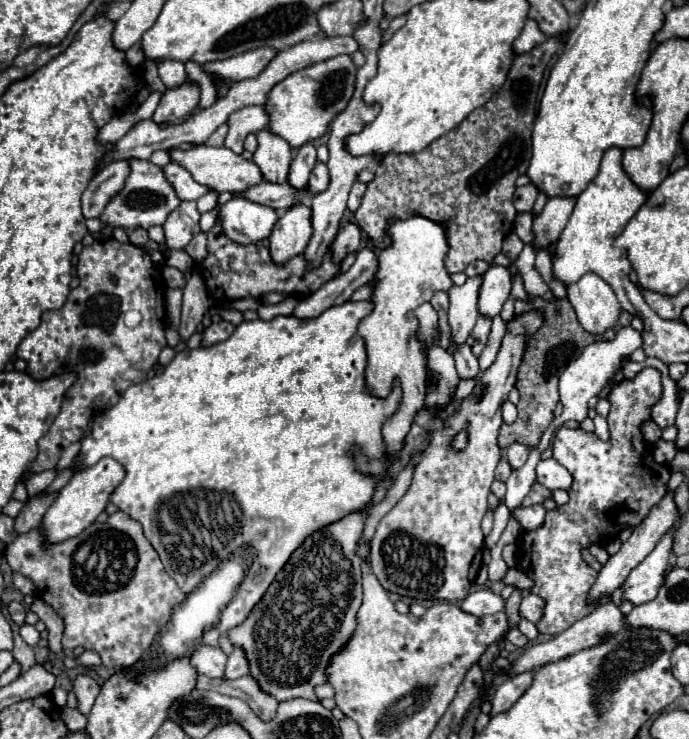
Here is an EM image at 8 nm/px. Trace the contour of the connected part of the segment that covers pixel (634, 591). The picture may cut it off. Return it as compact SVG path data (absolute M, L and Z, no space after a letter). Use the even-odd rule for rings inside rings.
M668 532L658 546L630 572L624 582L624 598L634 604L646 604L656 598L658 588L664 582L664 570L668 562L668 554L672 550L672 532Z

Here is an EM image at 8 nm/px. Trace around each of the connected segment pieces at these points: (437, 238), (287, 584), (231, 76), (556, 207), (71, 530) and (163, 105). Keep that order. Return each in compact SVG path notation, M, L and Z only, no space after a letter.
M412 216L408 220L394 220L392 226L390 226L390 234L392 234L392 246L378 252L378 272L374 276L376 288L374 288L374 294L372 294L374 310L360 322L358 334L364 338L366 350L368 350L368 368L366 368L366 386L368 386L368 390L374 396L388 396L392 380L400 378L400 382L402 382L404 396L402 396L400 410L382 428L384 440L388 444L388 452L396 454L402 448L402 440L410 430L410 424L412 424L412 418L414 418L416 410L422 408L424 398L426 398L426 384L424 384L424 380L426 380L426 364L424 364L426 356L422 352L424 344L414 338L416 328L418 328L418 320L416 318L406 318L406 314L412 312L414 308L418 308L422 302L428 302L436 290L448 290L452 286L452 280L450 280L450 276L444 268L444 256L448 252L448 244L446 244L446 232L440 224L430 222L422 216Z
M354 512L324 530L314 532L288 560L288 564L278 572L276 580L270 584L264 598L254 606L244 624L230 630L228 638L234 646L242 646L250 660L250 674L258 680L260 688L272 694L278 702L290 698L310 698L318 700L314 694L316 684L324 684L324 668L334 652L338 652L354 632L356 610L362 602L360 584L360 562L368 552L368 546L358 546L358 538L364 528L366 514Z
M256 48L252 52L244 52L228 60L210 62L204 66L204 70L208 74L216 74L224 78L226 82L240 82L246 78L256 78L274 56L276 56L276 50L272 48Z
M550 198L544 210L534 218L534 234L536 234L536 248L546 248L550 242L554 242L560 232L564 230L564 224L568 222L568 216L572 214L572 208L576 204L576 198Z
M102 458L94 466L76 470L74 476L70 478L70 482L58 492L58 498L54 500L54 504L48 508L48 512L44 516L42 526L44 526L46 540L62 542L66 538L78 536L84 528L88 528L96 520L96 516L106 508L106 504L110 502L110 496L118 488L120 480L124 480L124 466L112 458Z
M186 78L184 84L176 88L168 88L164 92L152 120L156 124L162 124L162 122L174 124L178 120L184 120L196 110L198 100L200 100L200 86L190 78Z

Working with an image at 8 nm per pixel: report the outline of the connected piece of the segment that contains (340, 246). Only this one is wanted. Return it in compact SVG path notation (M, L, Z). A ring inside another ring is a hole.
M348 222L346 226L342 226L334 244L332 244L334 262L342 262L346 258L346 254L356 252L360 248L360 238L362 238L362 234L360 234L360 228L356 224Z

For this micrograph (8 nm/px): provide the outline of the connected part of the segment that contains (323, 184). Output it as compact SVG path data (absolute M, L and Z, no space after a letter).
M316 162L316 164L314 164L314 170L312 170L312 174L310 174L310 182L308 182L310 192L312 192L312 194L318 194L318 192L326 190L326 188L328 188L328 182L330 182L330 176L328 176L326 164L324 164L324 162Z

